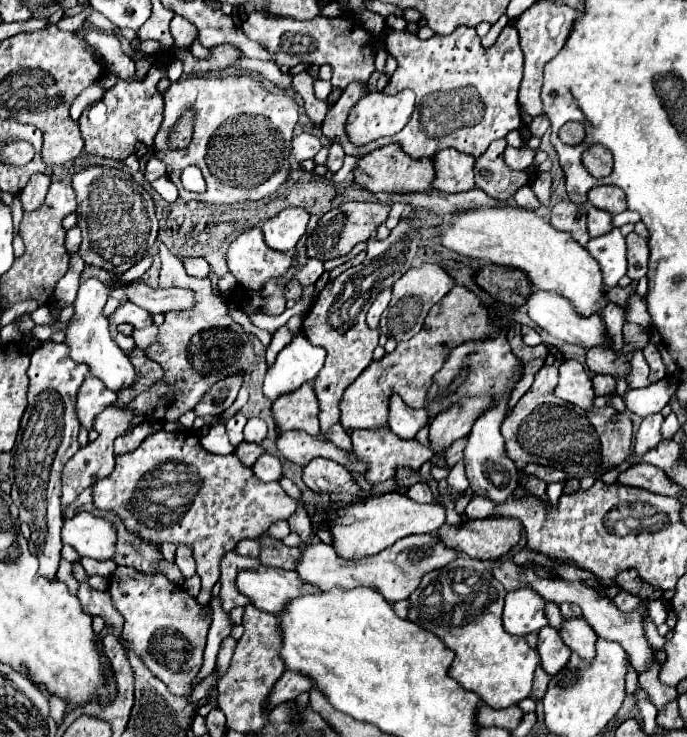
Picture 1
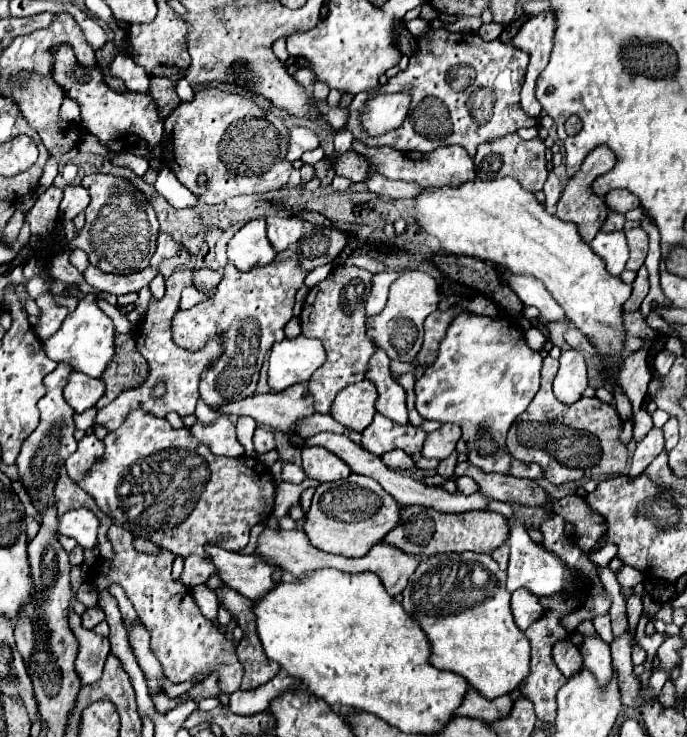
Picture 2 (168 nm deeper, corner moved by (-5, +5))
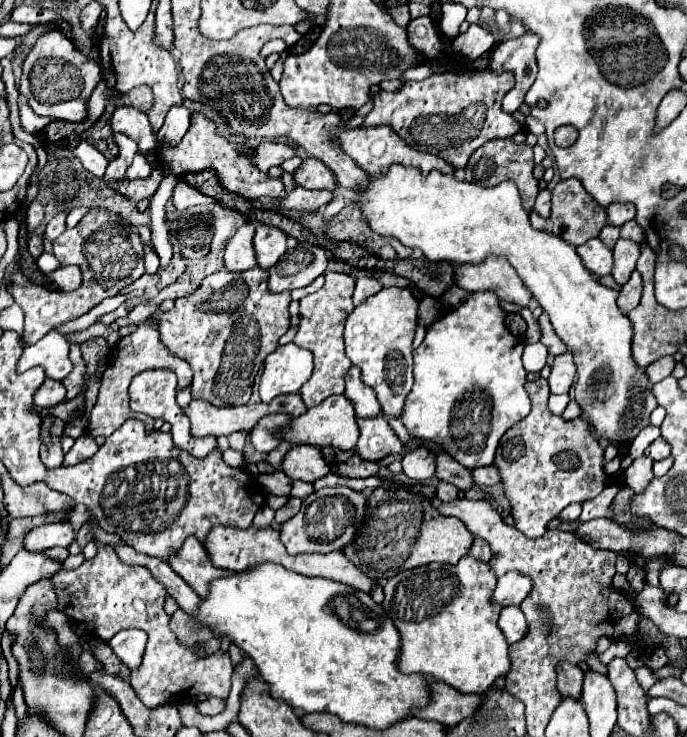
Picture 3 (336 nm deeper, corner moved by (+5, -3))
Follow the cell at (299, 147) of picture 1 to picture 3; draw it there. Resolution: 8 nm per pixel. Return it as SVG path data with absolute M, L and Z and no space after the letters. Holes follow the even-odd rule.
M264 141L264 143L260 143L260 145L254 149L250 161L254 161L254 165L256 165L260 171L268 171L270 167L280 165L282 161L286 161L286 159L290 159L290 157L294 157L294 155L296 155L294 149L288 147L288 145L284 145L284 143Z

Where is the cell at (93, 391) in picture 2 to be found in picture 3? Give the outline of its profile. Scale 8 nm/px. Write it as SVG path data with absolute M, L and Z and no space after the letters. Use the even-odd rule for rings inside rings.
M44 379L44 383L38 387L38 393L34 393L36 407L52 407L66 399L66 389L60 381Z

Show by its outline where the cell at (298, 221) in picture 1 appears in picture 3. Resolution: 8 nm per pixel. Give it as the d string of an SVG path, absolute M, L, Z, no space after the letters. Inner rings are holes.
M260 225L254 235L254 251L256 265L262 269L270 269L286 251L286 235L278 227Z

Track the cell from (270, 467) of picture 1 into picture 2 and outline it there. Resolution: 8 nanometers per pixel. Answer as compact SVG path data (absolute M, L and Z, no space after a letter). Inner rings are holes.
M282 461L280 477L282 477L282 481L288 481L288 483L300 483L306 475L304 475L304 471L302 471L298 465L294 465L292 461Z

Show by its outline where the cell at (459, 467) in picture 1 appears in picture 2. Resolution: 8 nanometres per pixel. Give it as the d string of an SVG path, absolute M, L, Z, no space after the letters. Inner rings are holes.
M488 499L488 510L496 511L496 513L502 513L508 523L510 523L510 537L508 537L508 545L510 545L510 563L508 563L508 581L506 581L506 587L508 591L516 591L518 587L526 587L530 589L532 593L540 595L540 597L552 597L556 593L572 593L578 589L578 577L576 573L572 573L554 553L546 551L542 545L534 543L528 535L528 531L514 521L514 515L512 515L512 505L508 503L500 503L500 501L492 501Z

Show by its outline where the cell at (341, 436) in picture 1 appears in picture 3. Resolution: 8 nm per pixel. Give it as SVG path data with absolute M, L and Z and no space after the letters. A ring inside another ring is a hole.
M272 413L272 415L266 415L262 417L254 429L250 431L250 441L254 445L256 451L260 453L268 453L272 451L276 445L278 445L278 439L274 437L274 431L280 427L286 427L290 421L290 415L286 413Z

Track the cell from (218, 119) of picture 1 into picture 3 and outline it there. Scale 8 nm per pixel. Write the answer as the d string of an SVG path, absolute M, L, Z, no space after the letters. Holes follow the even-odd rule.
M200 113L192 115L192 125L186 131L184 139L176 147L166 147L162 145L160 157L164 163L170 165L170 171L174 175L190 173L190 171L202 171L202 169L214 169L220 175L222 187L226 187L230 193L236 193L244 199L258 199L258 197L280 197L284 193L284 185L280 179L272 179L266 173L258 171L250 163L250 151L254 149L244 149L242 145L234 145L220 135L216 135L216 125L206 119Z

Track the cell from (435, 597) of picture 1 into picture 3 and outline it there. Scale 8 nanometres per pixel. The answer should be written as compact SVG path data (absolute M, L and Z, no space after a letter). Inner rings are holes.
M464 555L456 565L428 563L388 579L384 585L382 607L400 633L398 669L402 673L422 673L426 677L444 681L460 693L484 693L500 675L510 669L508 643L496 625L500 607L490 599L494 587L496 575L490 565L470 555Z

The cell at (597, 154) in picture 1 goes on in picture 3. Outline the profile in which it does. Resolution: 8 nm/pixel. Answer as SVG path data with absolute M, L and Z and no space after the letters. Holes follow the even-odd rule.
M566 179L560 181L554 189L552 189L552 215L548 219L548 231L552 235L562 237L568 245L578 247L582 243L586 243L592 237L598 237L598 233L608 225L608 217L606 217L606 209L602 205L598 205L582 187L582 183L578 179Z

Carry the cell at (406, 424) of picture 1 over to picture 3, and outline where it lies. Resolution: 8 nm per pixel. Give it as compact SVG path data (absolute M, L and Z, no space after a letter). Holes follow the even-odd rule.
M352 365L352 369L346 371L344 375L344 383L346 383L346 391L344 395L350 399L350 403L354 405L356 417L376 417L380 415L380 403L376 401L376 393L374 389L370 389L368 385L364 385L360 381L360 371Z

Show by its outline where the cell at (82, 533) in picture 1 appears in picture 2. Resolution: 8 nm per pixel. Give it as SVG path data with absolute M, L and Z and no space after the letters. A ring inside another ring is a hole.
M76 509L60 517L58 531L66 537L76 539L80 547L94 549L98 547L98 527L100 521L92 515L90 509Z

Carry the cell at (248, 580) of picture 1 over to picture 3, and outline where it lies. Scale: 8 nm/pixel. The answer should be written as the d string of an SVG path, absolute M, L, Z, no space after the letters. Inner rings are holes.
M188 537L184 545L170 555L170 567L178 573L200 597L208 595L208 585L212 579L228 577L230 571L218 569L210 563L210 557L196 537Z

